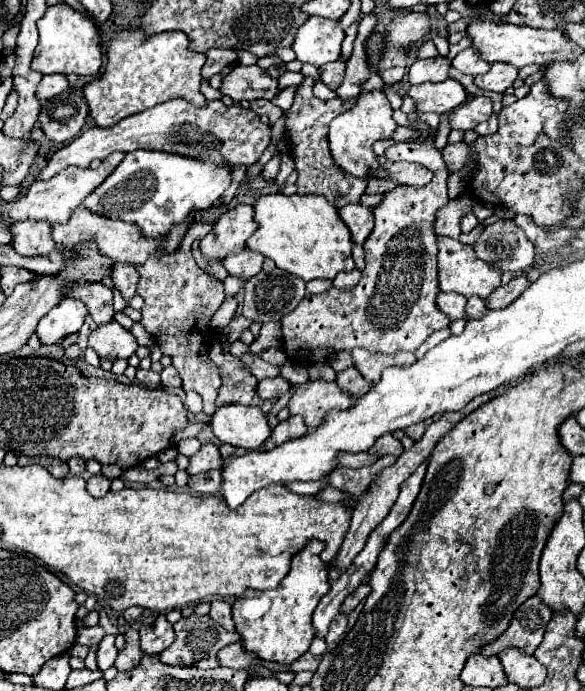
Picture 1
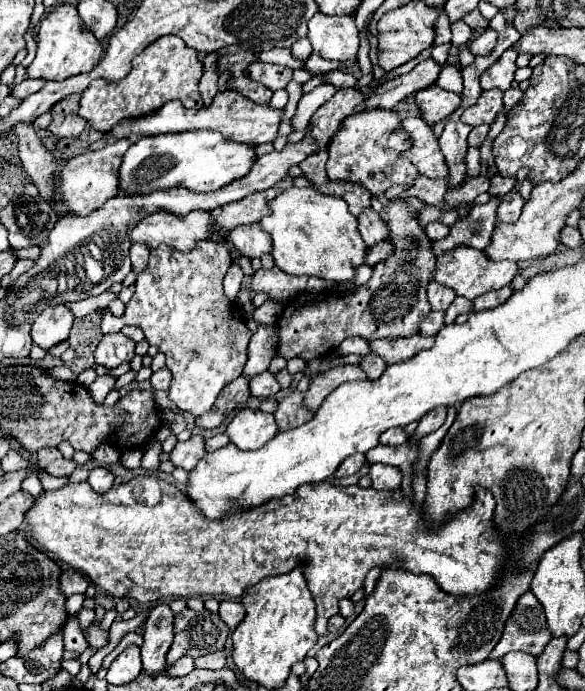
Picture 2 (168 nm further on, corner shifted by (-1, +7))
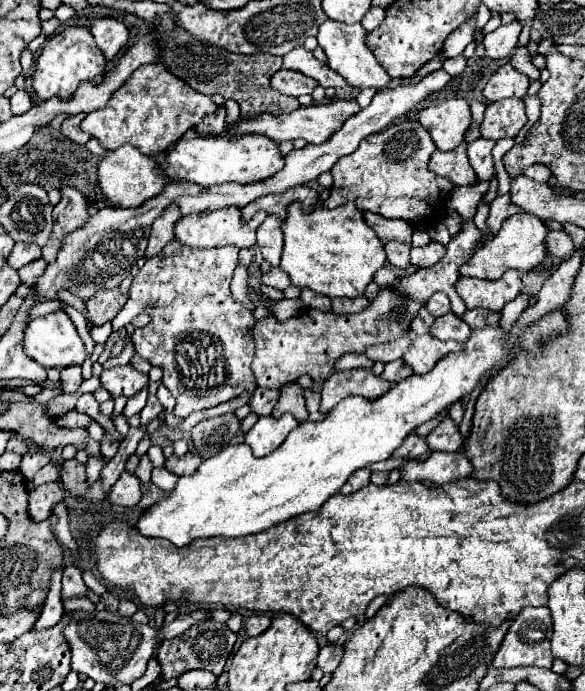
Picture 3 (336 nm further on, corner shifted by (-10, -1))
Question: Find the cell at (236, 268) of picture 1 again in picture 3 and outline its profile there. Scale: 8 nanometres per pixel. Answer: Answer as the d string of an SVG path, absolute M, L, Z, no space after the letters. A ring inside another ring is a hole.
M269 215L257 229L257 247L263 253L263 259L269 261L273 267L279 267L281 251L283 251L283 233L281 221L275 215Z

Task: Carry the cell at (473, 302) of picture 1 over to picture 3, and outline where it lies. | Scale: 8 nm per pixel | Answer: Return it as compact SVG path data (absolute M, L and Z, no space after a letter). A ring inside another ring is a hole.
M447 313L447 315L435 319L435 325L431 327L431 335L441 341L455 339L455 341L465 343L471 335L471 329L467 327L467 323L461 317L457 317L455 313Z

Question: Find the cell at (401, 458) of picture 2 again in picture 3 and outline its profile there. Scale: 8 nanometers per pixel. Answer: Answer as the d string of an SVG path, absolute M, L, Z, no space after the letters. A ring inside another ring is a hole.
M433 451L425 461L405 461L399 467L401 483L431 481L431 483L451 483L463 477L469 477L473 471L469 459L459 451Z

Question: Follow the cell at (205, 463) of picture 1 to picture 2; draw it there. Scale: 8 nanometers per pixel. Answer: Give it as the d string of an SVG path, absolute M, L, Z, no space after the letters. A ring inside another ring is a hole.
M194 435L190 437L188 441L184 443L178 443L172 453L170 453L170 461L176 465L176 467L182 467L186 471L194 469L198 465L198 461L206 455L204 451L204 437L200 435Z

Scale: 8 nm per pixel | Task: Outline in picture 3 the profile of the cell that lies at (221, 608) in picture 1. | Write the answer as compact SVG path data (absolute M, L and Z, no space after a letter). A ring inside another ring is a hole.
M257 613L257 615L245 617L245 621L243 621L243 631L245 631L249 637L255 637L255 635L263 633L269 625L271 625L271 617L269 617L269 615L263 615L263 613Z

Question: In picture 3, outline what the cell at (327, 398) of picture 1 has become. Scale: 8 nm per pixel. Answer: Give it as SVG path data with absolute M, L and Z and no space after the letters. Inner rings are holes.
M371 369L337 371L323 385L321 413L329 413L341 399L345 399L349 395L361 395L367 399L377 399L383 393L387 393L389 387L391 387L391 383L377 377Z

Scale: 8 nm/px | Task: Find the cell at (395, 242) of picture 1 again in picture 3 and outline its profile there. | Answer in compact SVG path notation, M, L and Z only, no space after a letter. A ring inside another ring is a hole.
M395 285L381 287L371 305L361 313L353 315L337 315L331 311L305 309L303 313L289 317L287 321L275 321L273 317L265 317L255 323L255 359L253 373L259 387L281 389L285 383L295 381L299 375L311 375L313 381L325 381L335 361L345 353L365 353L367 345L395 341L405 337L411 331L411 321L425 307L423 301L411 301L401 293L395 293Z

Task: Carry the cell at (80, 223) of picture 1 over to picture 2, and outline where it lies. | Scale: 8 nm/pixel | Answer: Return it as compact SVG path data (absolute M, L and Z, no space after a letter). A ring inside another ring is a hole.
M158 211L146 215L132 231L132 241L144 241L148 247L158 247L162 243L178 249L178 251L192 251L198 241L212 239L218 231L214 221L210 223L210 211L192 211L184 217Z

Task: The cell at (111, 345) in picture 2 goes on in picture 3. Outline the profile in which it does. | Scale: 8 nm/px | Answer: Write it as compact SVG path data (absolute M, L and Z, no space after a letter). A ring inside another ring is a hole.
M133 365L125 367L113 367L101 373L101 385L111 391L113 395L135 395L149 383L147 373L137 371Z

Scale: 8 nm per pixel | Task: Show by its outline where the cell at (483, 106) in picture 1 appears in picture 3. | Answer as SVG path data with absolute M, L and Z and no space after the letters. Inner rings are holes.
M499 99L487 105L479 131L481 137L497 141L501 137L515 137L525 123L527 115L523 99Z

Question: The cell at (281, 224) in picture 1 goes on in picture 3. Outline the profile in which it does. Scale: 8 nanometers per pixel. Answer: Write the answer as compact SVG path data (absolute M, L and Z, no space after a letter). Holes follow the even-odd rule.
M301 203L287 207L287 219L281 225L285 235L285 249L281 269L297 287L309 287L327 297L361 297L365 287L373 281L375 271L385 263L383 241L363 221L363 213L355 205L327 209L317 203L305 209Z

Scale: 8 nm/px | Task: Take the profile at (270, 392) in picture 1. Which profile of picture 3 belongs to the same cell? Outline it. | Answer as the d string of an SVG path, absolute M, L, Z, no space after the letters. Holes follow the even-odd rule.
M257 387L255 393L251 395L249 405L251 405L253 413L257 413L259 417L267 417L267 415L271 415L271 411L273 411L277 399L279 399L279 391L277 391L277 389Z

